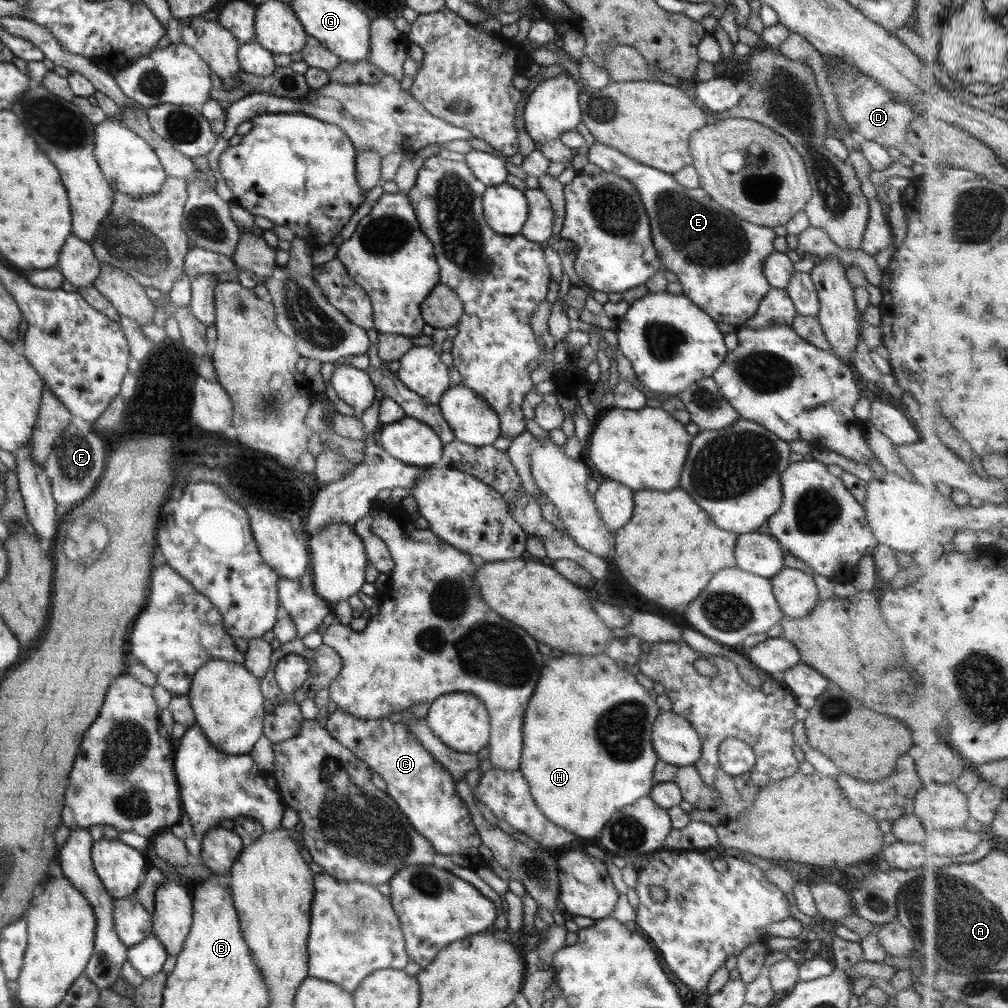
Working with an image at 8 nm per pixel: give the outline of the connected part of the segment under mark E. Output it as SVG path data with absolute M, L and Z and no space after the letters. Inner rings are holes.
M593 142L593 145L588 148L586 157L588 162L598 166L603 173L619 176L633 185L647 215L651 240L660 264L675 274L683 296L686 296L699 310L708 314L713 322L722 322L735 330L743 327L753 318L759 301L770 289L762 266L774 251L773 239L776 236L772 228L751 224L751 221L735 216L735 213L729 212L722 205L711 200L711 197L701 188L683 188L675 182L672 175L639 164L605 144Z

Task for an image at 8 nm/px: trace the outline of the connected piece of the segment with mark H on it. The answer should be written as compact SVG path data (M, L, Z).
M565 653L561 658L546 660L541 672L543 674L541 674L541 678L539 678L539 682L534 688L523 715L522 749L518 762L520 774L527 780L529 793L535 805L539 807L543 816L550 823L572 832L579 838L593 838L593 836L599 836L603 824L609 820L609 817L616 810L621 807L627 807L635 803L639 798L648 797L650 794L653 767L658 761L652 747L651 731L653 723L661 710L657 707L654 699L649 697L647 690L635 681L634 674L628 673L624 667L611 660L611 658L607 658L604 653L587 657Z

